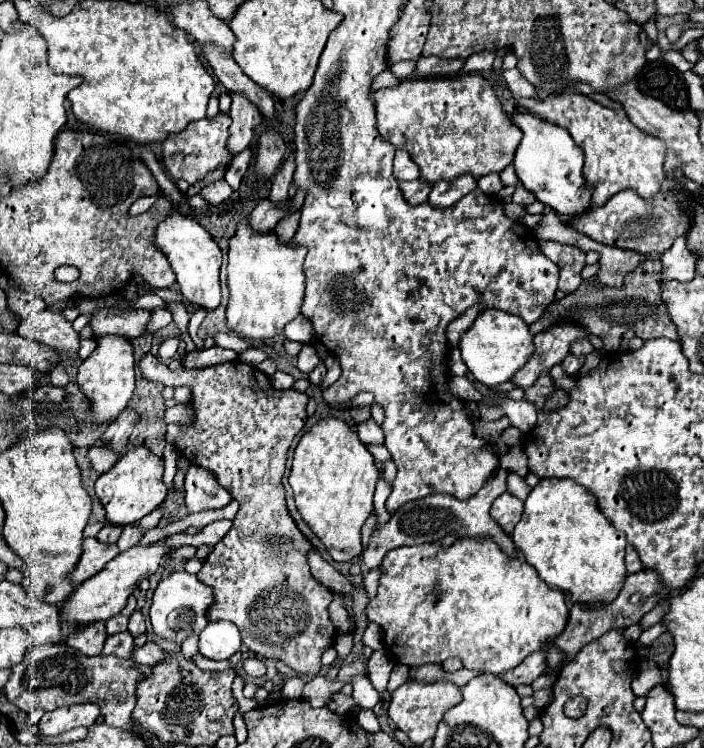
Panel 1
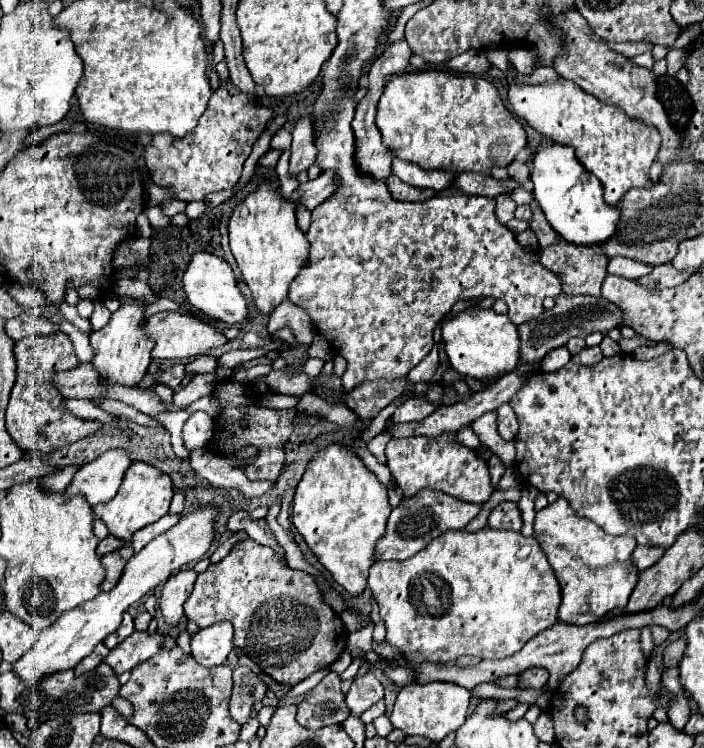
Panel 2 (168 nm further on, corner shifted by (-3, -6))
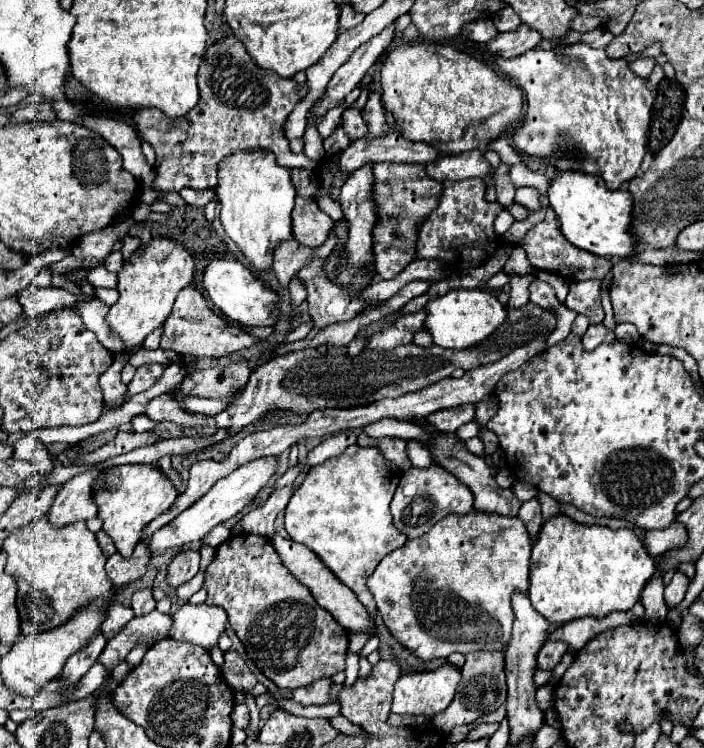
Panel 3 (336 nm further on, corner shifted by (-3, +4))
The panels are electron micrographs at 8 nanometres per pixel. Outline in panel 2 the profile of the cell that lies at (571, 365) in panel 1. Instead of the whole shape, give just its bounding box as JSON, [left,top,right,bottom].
[572,347,604,365]

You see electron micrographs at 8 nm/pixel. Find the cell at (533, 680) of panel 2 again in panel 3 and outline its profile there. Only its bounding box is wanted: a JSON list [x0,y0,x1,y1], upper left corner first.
[538,641,568,669]

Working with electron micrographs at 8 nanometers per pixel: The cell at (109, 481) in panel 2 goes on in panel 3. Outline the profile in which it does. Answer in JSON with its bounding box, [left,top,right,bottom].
[48,471,100,529]

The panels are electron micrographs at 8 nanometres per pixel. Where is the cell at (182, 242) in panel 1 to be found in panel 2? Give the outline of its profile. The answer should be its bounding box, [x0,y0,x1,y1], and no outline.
[182,251,248,325]

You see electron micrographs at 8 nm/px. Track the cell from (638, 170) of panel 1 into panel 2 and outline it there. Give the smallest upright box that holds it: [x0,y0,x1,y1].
[508,79,660,207]

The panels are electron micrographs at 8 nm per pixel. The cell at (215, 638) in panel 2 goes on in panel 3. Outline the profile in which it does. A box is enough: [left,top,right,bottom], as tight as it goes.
[168,603,228,647]

